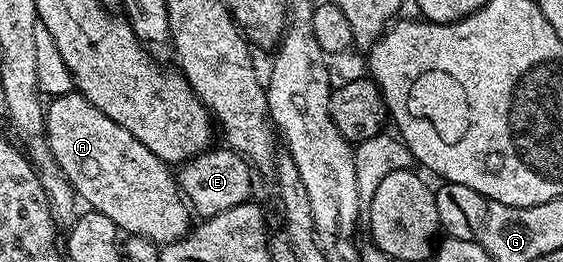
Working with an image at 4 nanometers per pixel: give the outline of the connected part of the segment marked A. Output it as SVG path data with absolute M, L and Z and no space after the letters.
M79 92L53 97L47 103L46 133L50 152L54 152L54 160L76 191L79 201L88 202L84 204L102 212L102 216L110 216L117 231L137 238L149 238L157 244L167 244L185 238L192 229L194 218L183 193L178 189L178 178L173 167L154 156L142 140L134 140L122 124L114 124L106 112L98 112L98 108L94 108L94 104L90 104L90 100L83 98Z

